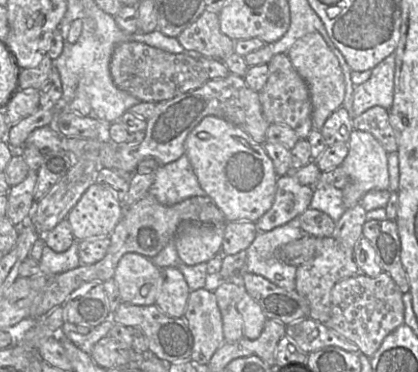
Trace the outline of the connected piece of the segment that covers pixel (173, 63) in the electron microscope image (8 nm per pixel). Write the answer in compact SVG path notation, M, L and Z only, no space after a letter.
M138 41L117 44L110 60L110 74L115 86L141 102L164 102L202 87L208 74L199 60L185 54L173 54Z

